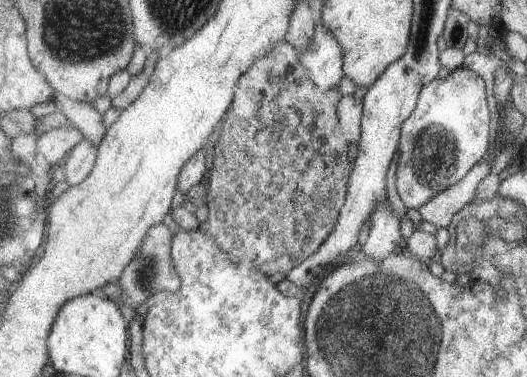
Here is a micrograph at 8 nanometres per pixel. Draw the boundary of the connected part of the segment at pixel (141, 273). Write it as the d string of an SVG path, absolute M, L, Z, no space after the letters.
M156 224L150 228L134 259L126 266L118 280L123 289L121 302L126 302L130 307L137 308L142 303L146 303L147 299L156 292L162 290L175 292L182 287L179 271L173 262L174 236L174 233L166 225Z

